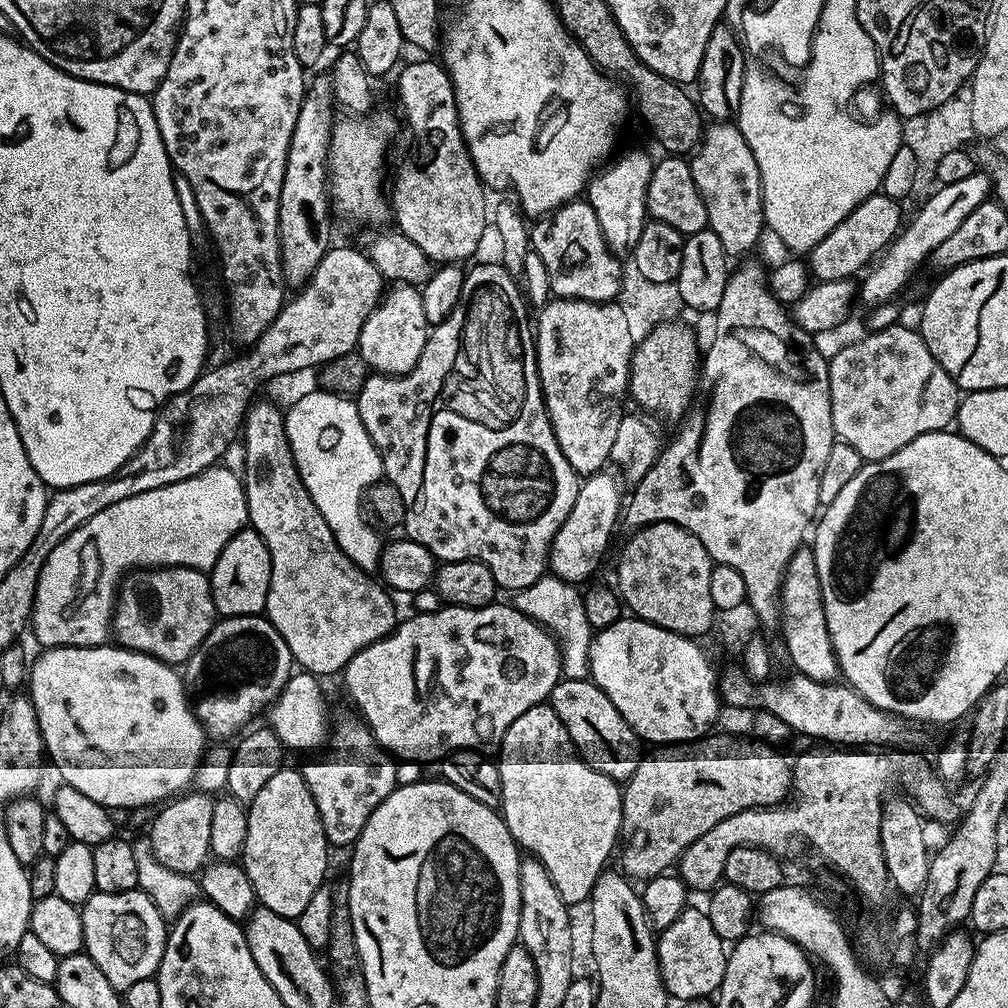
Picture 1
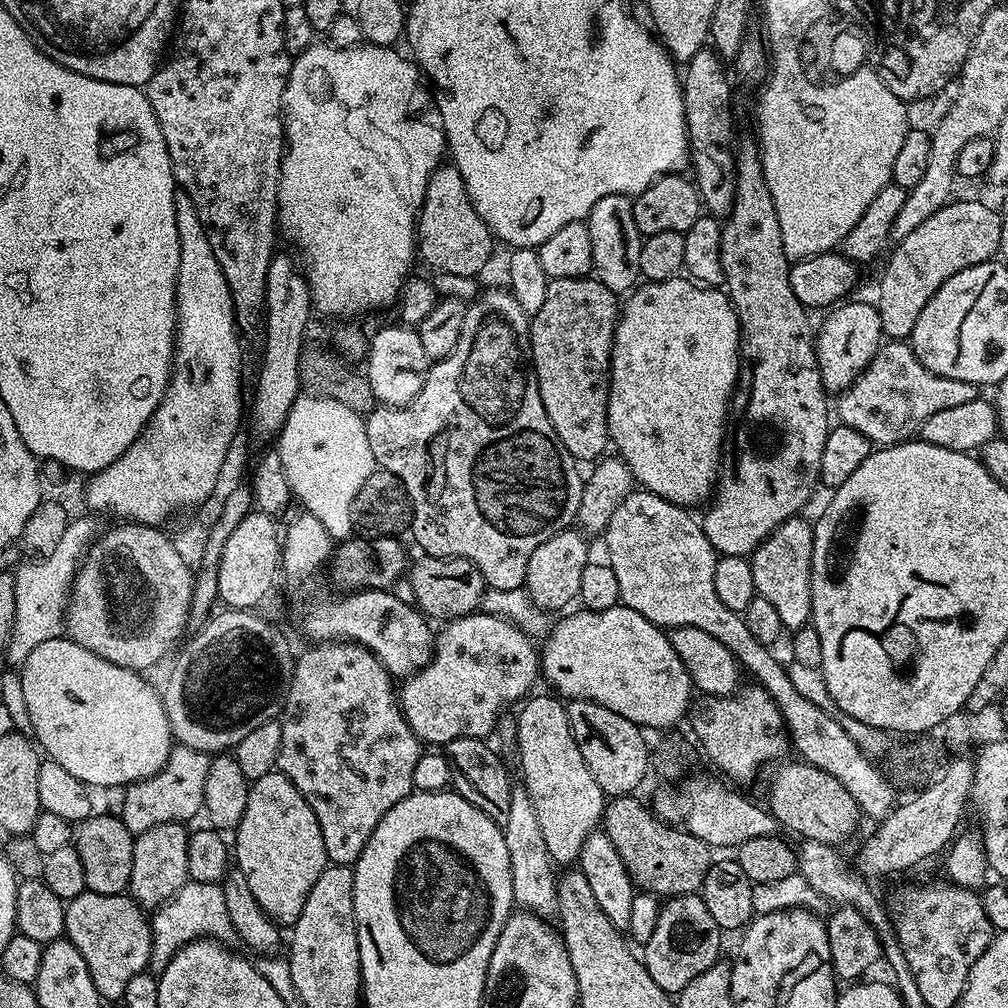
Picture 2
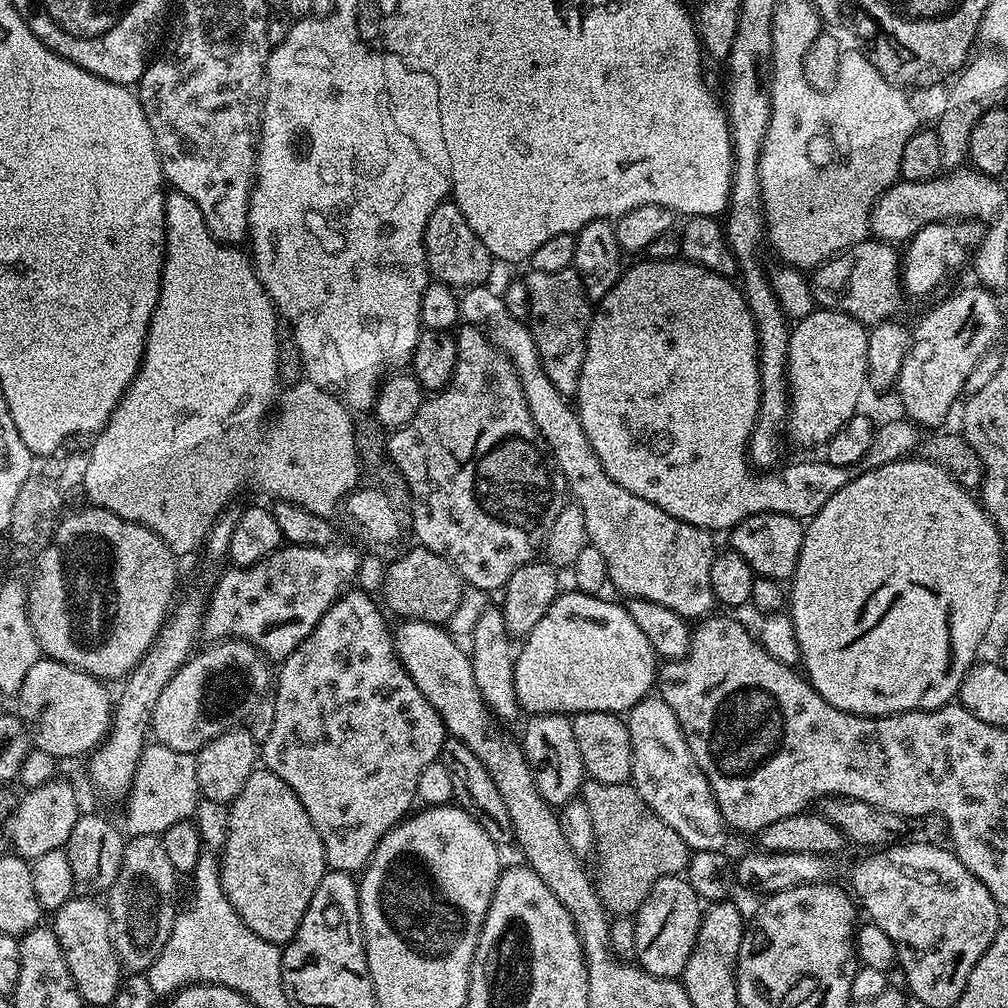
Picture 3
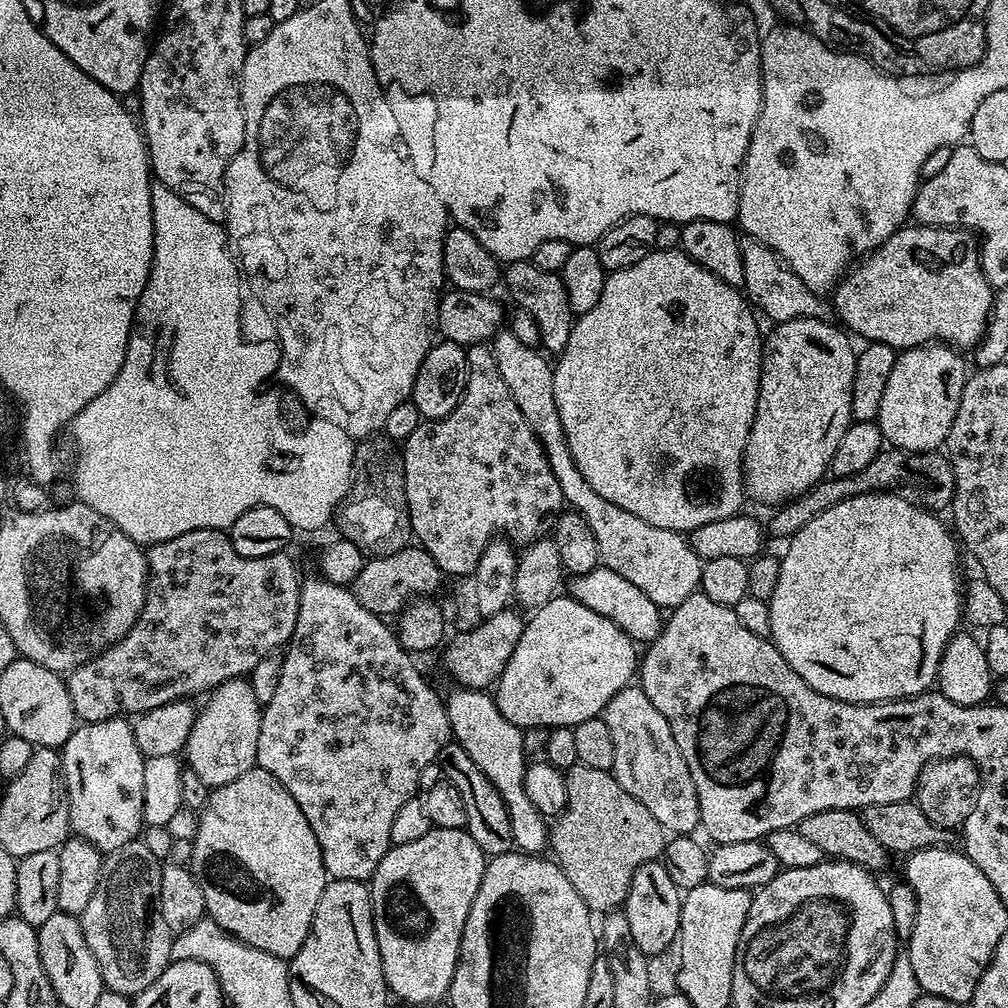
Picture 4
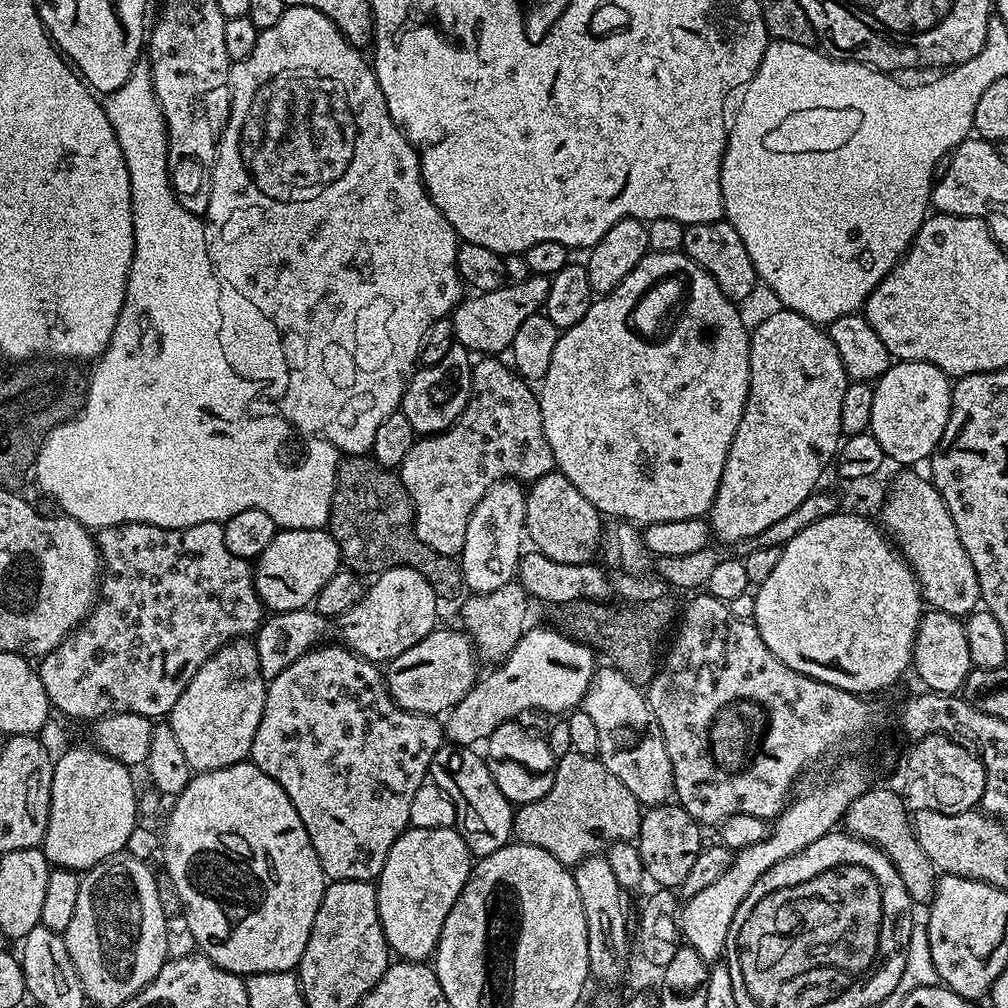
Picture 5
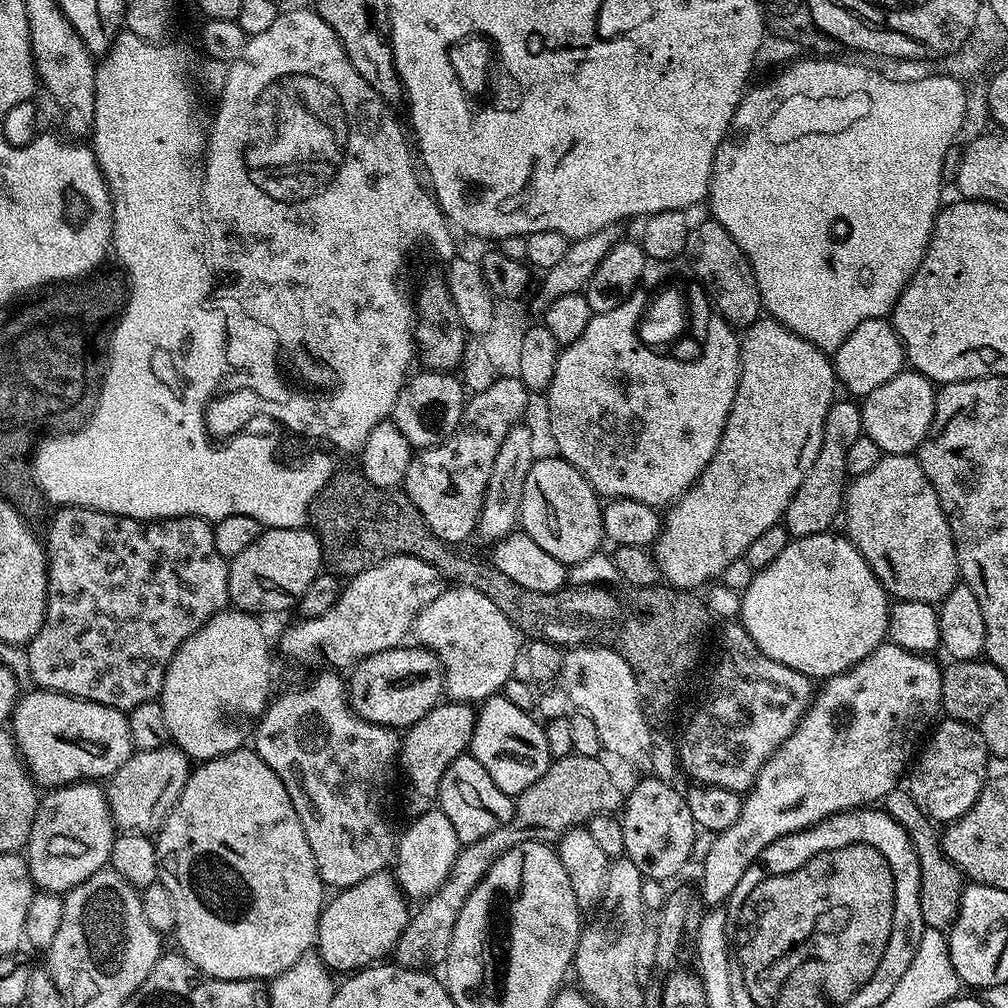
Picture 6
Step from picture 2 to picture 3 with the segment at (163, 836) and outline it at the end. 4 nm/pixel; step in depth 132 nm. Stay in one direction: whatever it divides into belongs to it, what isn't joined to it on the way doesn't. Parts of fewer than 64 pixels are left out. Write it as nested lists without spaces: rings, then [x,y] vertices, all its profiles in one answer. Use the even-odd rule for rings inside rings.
[[[134,836],[125,843],[118,878],[114,878],[114,886],[106,894],[106,907],[116,956],[129,973],[147,973],[154,958],[162,954],[178,911],[178,904],[172,901],[176,880],[178,873],[170,866],[160,836]]]

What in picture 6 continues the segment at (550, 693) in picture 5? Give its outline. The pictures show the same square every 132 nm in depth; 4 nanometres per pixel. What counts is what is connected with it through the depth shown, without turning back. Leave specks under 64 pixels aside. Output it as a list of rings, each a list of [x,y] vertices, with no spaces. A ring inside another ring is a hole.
[[[441,702],[417,724],[403,733],[400,741],[399,767],[404,767],[404,780],[408,783],[408,808],[412,814],[429,811],[440,795],[442,774],[454,758],[469,751],[477,709],[468,702]],[[448,703],[448,704],[447,704]]]

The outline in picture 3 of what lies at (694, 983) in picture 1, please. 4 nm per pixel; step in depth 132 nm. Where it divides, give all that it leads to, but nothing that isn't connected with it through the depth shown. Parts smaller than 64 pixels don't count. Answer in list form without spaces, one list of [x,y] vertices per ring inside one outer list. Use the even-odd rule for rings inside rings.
[[[683,875],[658,878],[650,894],[646,894],[642,906],[634,914],[635,959],[639,967],[658,978],[674,980],[683,977],[684,967],[686,962],[690,962],[694,942],[698,938],[701,915],[700,896],[688,885]]]

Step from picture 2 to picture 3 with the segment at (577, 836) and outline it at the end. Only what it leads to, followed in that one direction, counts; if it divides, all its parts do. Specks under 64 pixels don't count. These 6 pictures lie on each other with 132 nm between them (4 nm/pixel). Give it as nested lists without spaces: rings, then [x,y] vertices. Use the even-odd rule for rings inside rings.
[[[563,712],[554,714],[532,714],[527,717],[528,725],[522,735],[524,756],[532,767],[532,777],[547,804],[563,806],[577,799],[586,773],[582,766],[582,754],[578,754],[578,742],[574,742],[574,726]]]

